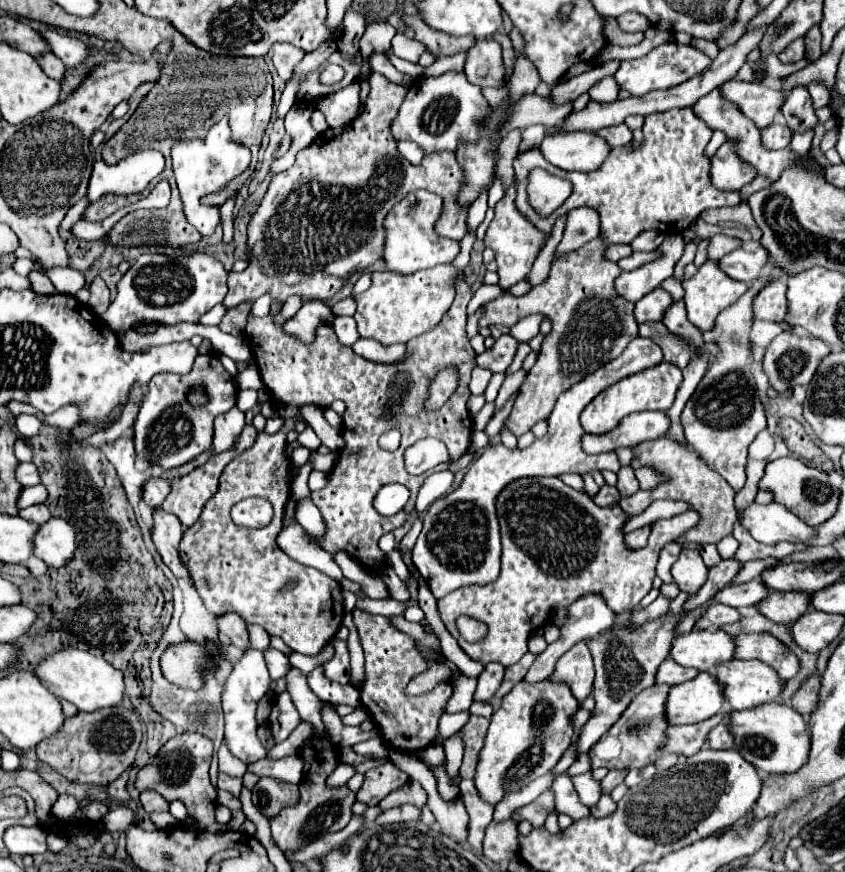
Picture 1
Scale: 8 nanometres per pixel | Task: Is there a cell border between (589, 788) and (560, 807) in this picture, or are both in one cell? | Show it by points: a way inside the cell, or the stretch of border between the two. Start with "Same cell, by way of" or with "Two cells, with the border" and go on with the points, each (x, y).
Two cells, with the border (571, 778), (575, 791), (577, 791), (579, 799), (581, 800), (581, 803), (584, 803), (586, 806), (590, 807)

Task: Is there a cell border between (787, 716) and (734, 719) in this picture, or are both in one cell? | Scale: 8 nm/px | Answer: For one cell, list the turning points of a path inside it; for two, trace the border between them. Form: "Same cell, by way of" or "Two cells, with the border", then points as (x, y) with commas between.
Same cell, by way of (772, 724)

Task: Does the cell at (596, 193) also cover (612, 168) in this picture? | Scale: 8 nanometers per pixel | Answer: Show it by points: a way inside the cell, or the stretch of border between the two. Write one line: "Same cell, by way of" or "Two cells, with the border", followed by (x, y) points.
Same cell, by way of (590, 191)

